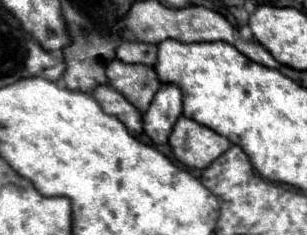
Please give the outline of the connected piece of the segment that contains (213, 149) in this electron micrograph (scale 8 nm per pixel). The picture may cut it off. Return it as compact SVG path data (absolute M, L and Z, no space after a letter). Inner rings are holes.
M182 115L168 137L168 145L180 163L192 169L206 169L230 147L230 141Z

